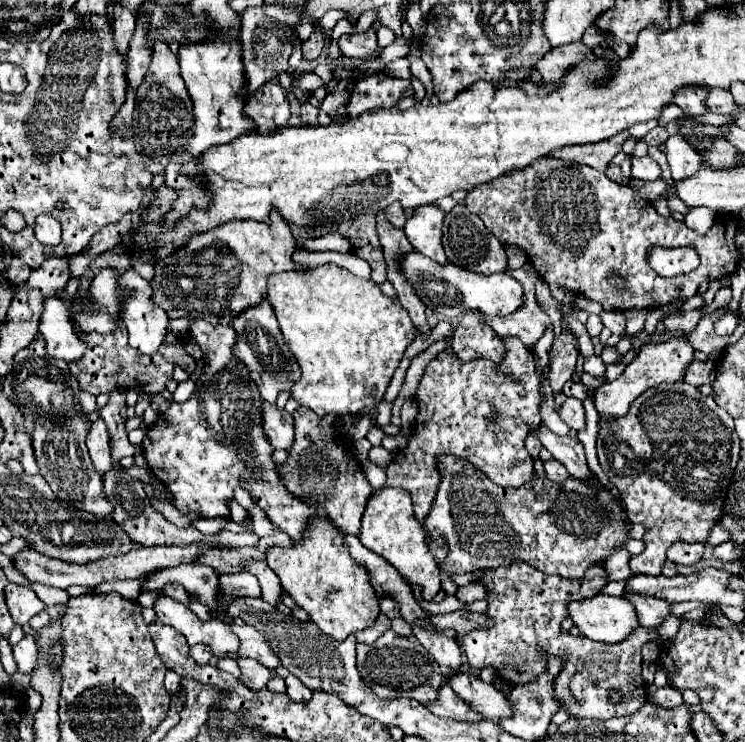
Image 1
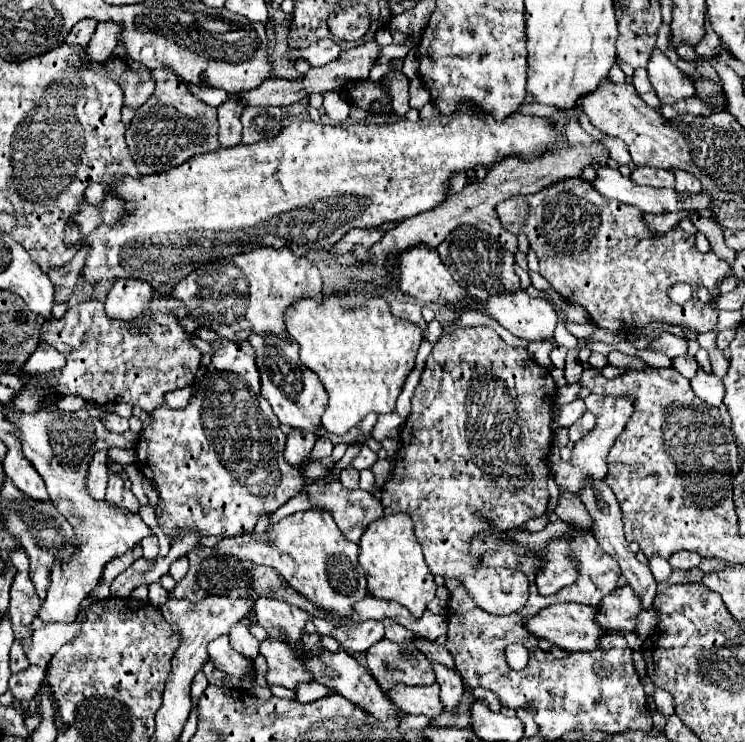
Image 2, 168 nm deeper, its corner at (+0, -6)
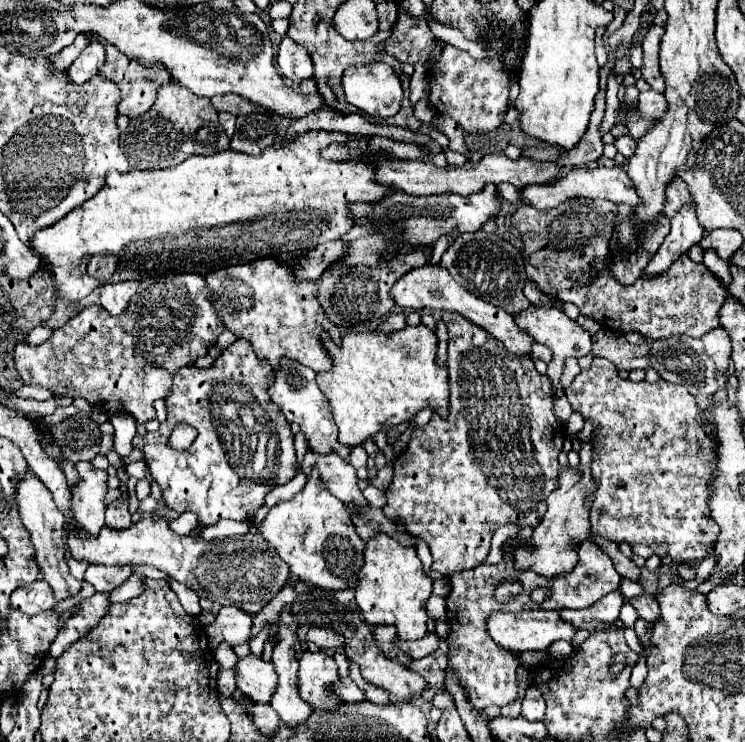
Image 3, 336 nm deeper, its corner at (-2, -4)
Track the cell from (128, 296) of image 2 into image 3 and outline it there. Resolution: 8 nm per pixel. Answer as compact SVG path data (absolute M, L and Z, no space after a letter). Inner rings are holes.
M117 282L101 286L101 306L111 314L119 316L127 308L131 296L137 292L139 282Z

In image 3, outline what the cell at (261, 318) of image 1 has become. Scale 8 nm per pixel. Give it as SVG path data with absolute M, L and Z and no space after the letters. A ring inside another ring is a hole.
M283 362L279 370L273 370L273 378L269 382L269 394L273 404L277 404L283 416L287 418L287 422L299 424L313 452L319 452L319 454L337 452L345 460L349 458L351 448L339 446L335 422L331 420L331 410L327 410L327 398L323 398L323 392L319 390L315 382L315 372L311 368L305 368L301 362Z

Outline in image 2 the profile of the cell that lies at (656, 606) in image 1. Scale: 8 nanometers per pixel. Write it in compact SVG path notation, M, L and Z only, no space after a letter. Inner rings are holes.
M629 586L615 588L609 596L605 596L597 608L597 624L607 630L633 630L635 618L641 612L641 600L637 600L635 592Z

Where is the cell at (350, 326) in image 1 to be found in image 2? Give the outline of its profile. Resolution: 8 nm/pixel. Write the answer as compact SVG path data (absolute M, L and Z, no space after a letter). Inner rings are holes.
M367 296L367 308L359 308L353 312L343 312L339 306L339 298L325 298L321 306L317 304L317 300L299 300L297 304L293 304L293 308L289 308L285 322L289 336L301 346L301 362L319 376L329 394L329 406L325 410L325 416L321 418L327 432L347 434L369 412L395 412L395 400L415 366L415 356L419 344L423 342L423 330L407 320L395 318L389 312L385 298Z

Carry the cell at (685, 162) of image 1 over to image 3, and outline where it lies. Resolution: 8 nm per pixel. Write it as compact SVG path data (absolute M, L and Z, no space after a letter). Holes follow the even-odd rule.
M689 202L671 218L671 232L667 234L665 242L659 246L655 256L649 260L645 274L659 274L667 270L675 258L685 254L693 244L703 238L703 226L699 226L695 214L695 202Z

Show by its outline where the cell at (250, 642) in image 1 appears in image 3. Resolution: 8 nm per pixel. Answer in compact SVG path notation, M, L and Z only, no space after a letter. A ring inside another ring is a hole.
M319 650L319 652L301 652L301 666L299 666L299 694L307 700L315 710L333 708L341 700L329 692L329 686L339 680L335 660Z

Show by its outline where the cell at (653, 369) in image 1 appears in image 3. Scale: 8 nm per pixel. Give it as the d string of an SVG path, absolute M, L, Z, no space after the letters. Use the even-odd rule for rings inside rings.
M591 440L581 444L579 456L581 456L579 468L561 466L559 486L557 490L551 492L551 498L547 498L547 512L541 524L535 528L525 548L515 552L515 560L519 568L529 568L541 576L551 578L551 576L571 572L573 566L577 564L575 544L589 538L589 526L591 526L587 522L587 502L591 502L591 490L595 490L595 480L591 472L591 464L593 464L593 442Z

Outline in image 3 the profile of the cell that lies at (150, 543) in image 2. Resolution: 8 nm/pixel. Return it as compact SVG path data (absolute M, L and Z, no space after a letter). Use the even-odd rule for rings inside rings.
M133 572L127 582L123 582L123 586L117 586L113 592L111 592L111 602L123 602L123 600L129 600L129 598L135 598L143 592L143 582L147 578L141 574L141 572Z

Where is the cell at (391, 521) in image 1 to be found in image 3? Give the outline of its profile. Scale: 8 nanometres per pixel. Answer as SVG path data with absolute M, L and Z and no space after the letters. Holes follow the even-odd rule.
M375 534L365 548L365 564L355 588L355 602L359 604L369 624L395 624L397 638L417 640L427 634L427 600L433 592L433 580L423 570L423 564L413 546L399 546L387 534Z

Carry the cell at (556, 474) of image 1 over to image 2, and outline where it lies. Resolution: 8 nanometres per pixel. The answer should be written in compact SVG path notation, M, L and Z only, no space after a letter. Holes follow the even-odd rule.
M561 496L555 514L563 522L569 522L573 526L579 526L581 530L593 532L593 520L577 496Z

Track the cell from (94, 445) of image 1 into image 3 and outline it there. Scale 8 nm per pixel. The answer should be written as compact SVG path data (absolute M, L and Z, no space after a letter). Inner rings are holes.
M77 462L75 470L79 470L79 484L73 486L73 522L81 526L89 534L99 534L105 526L105 494L107 494L107 472L95 468L91 462Z

